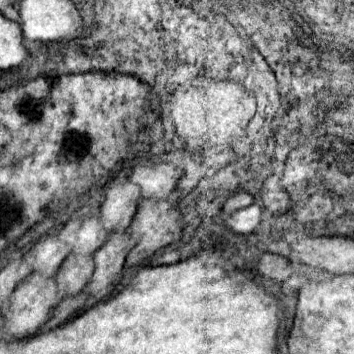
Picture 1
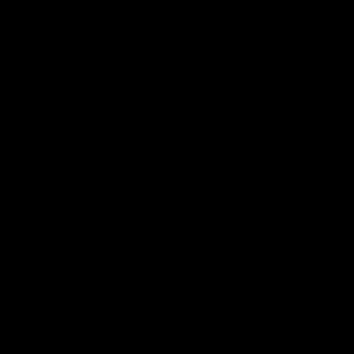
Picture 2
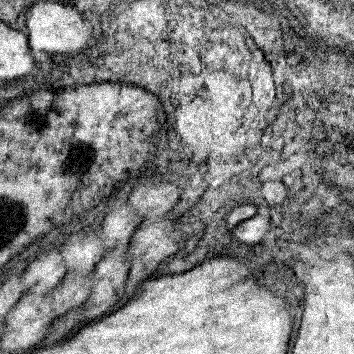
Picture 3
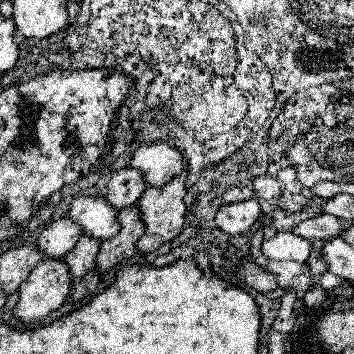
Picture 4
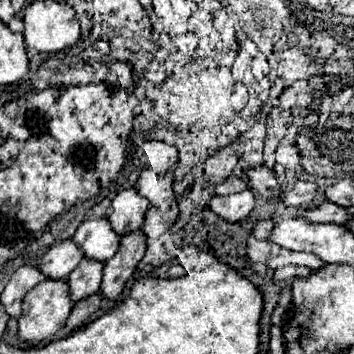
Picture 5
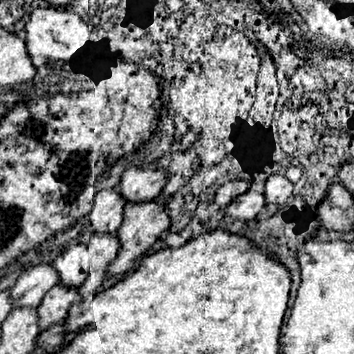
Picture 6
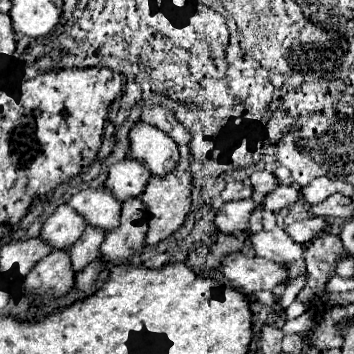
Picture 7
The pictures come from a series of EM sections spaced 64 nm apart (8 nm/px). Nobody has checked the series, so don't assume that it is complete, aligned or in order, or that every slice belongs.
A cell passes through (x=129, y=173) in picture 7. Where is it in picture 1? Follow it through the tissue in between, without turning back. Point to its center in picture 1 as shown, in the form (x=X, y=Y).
(x=121, y=203)

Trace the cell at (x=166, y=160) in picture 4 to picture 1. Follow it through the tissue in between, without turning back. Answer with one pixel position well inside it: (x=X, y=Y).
(x=157, y=180)

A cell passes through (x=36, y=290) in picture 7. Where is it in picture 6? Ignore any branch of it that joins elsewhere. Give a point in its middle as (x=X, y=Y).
(x=21, y=330)

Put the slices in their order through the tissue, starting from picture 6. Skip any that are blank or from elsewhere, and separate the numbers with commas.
6, 3, 1, 5, 4, 7

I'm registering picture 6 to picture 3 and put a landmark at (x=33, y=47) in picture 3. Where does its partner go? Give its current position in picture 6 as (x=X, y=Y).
(x=30, y=52)

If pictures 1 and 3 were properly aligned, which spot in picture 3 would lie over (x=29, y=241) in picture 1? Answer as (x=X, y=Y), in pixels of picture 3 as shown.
(x=34, y=251)

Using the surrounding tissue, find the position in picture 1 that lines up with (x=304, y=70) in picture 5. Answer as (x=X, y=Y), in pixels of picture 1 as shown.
(x=311, y=83)

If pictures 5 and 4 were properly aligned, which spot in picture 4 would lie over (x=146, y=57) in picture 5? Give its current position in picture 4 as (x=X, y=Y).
(x=153, y=70)

